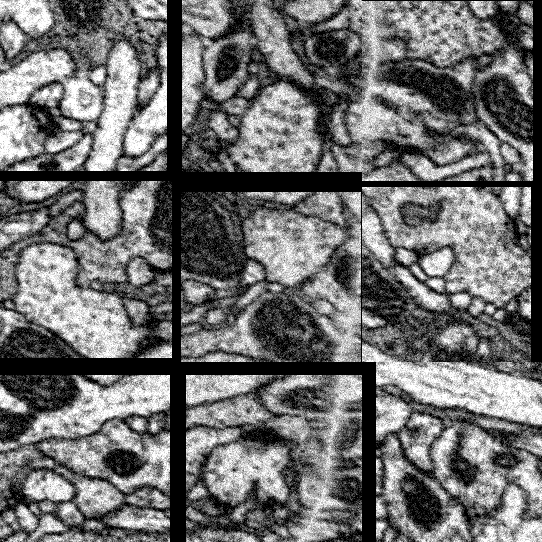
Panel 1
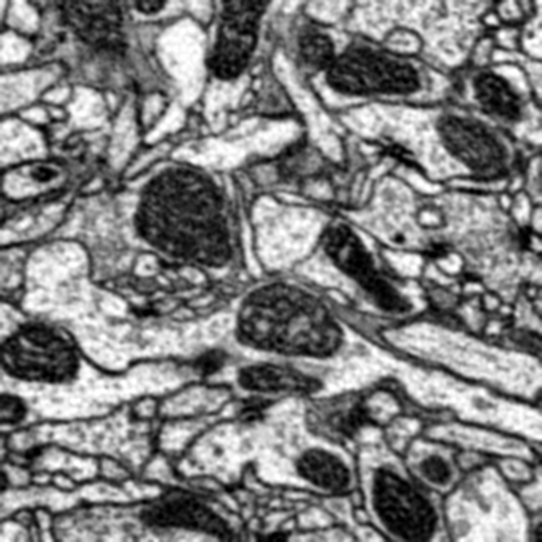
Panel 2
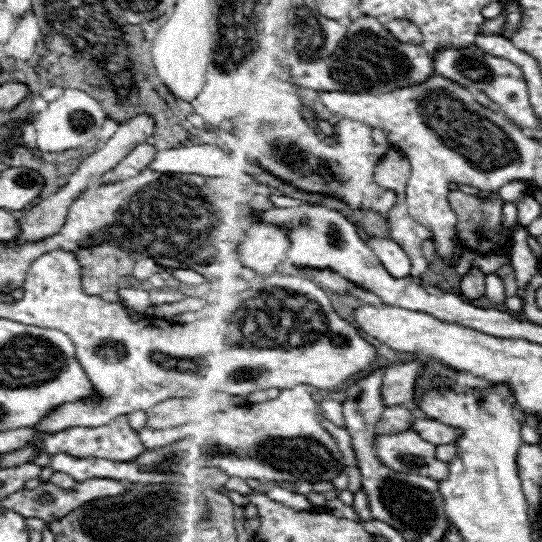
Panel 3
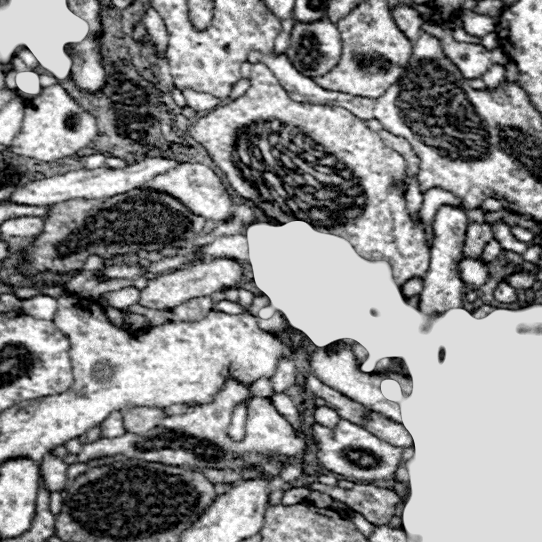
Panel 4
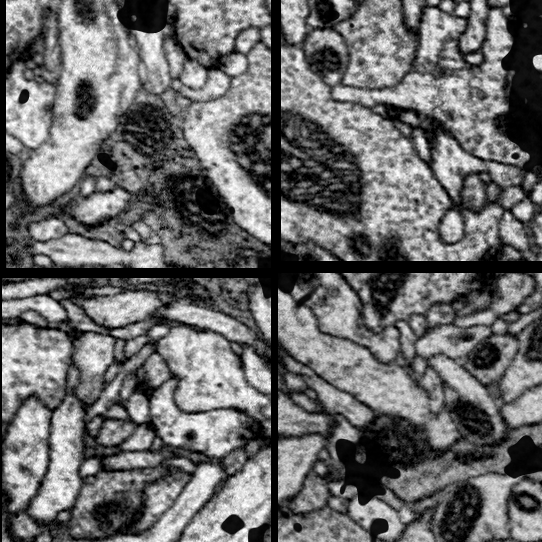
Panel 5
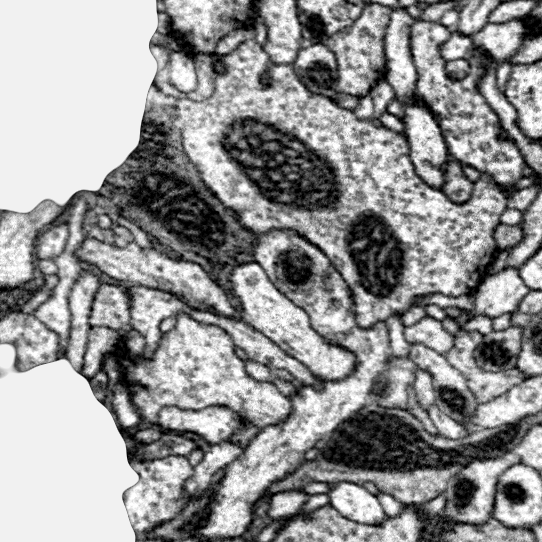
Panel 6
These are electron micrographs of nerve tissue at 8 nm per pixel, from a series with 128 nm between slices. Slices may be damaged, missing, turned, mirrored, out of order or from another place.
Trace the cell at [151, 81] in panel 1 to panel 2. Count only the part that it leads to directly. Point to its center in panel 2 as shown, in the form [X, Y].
[154, 105]

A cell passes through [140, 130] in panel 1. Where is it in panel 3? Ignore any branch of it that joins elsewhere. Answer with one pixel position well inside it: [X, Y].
[181, 51]

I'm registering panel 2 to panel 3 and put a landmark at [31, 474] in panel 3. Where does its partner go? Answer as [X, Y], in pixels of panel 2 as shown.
[32, 468]

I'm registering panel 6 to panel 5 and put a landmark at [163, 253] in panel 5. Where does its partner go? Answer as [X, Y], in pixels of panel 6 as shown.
[158, 256]

